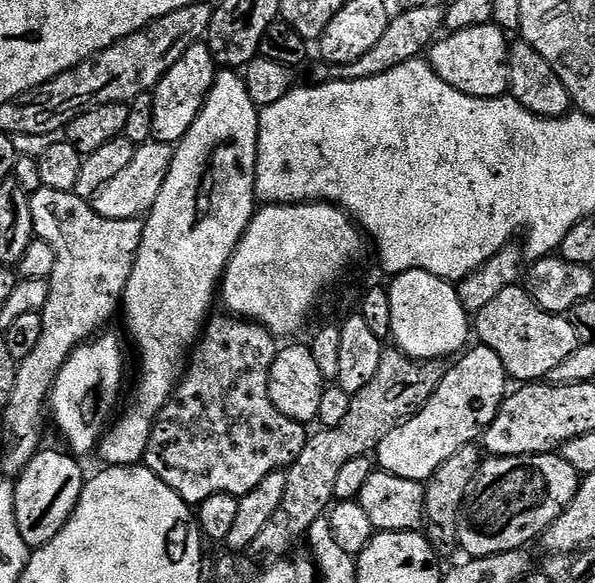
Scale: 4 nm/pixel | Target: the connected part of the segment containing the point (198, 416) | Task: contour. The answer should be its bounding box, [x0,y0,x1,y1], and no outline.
[144,315,308,507]

